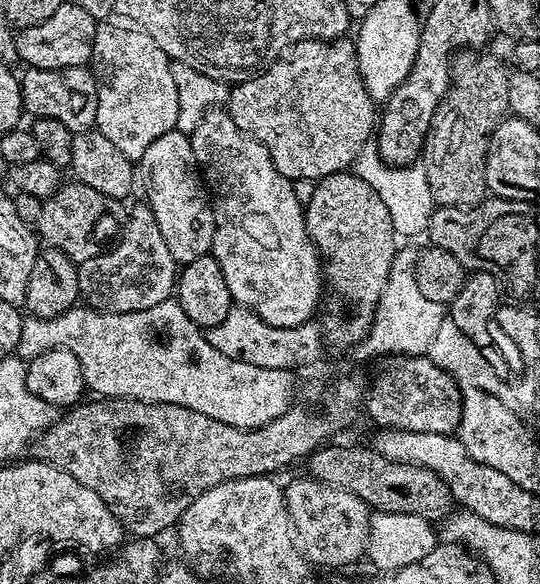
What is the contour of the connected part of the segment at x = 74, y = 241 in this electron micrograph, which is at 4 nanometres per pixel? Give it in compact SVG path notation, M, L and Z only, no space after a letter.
M77 180L67 181L51 198L43 201L43 212L36 233L47 247L64 252L75 264L92 260L121 235L124 225L124 206L119 199L104 196L96 188Z

